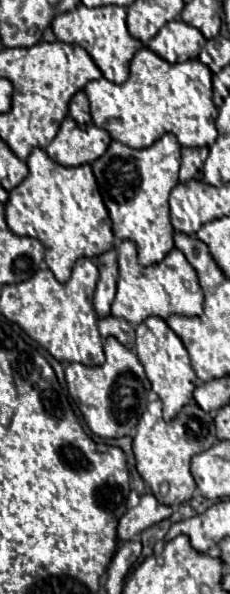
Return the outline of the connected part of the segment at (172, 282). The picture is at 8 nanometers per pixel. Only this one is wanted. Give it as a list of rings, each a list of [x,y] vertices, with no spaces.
[[[121,241],[115,247],[119,261],[119,281],[117,295],[111,305],[111,315],[125,319],[129,323],[141,323],[151,315],[167,319],[169,315],[197,317],[203,313],[203,291],[199,287],[197,273],[179,249],[173,249],[161,263],[151,267],[141,267],[137,263],[137,253],[133,241]]]

